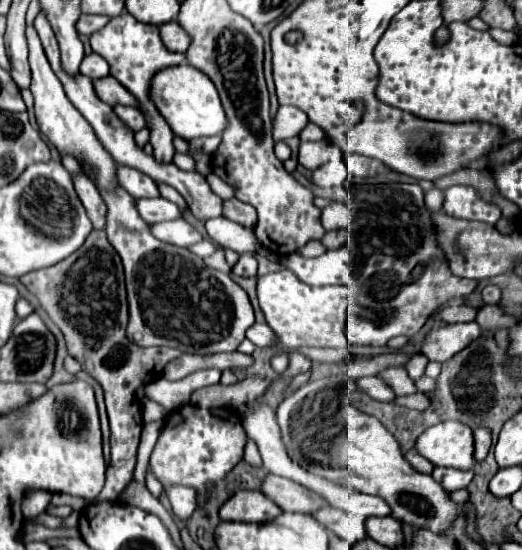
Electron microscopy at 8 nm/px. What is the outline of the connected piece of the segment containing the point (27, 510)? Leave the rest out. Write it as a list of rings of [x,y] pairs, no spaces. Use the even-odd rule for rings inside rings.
[[[48,491],[28,493],[24,497],[24,501],[22,501],[22,515],[26,519],[32,519],[32,517],[44,513],[46,511],[46,505],[50,503],[50,499],[52,499],[52,493],[48,493]]]

